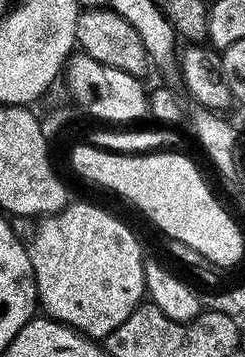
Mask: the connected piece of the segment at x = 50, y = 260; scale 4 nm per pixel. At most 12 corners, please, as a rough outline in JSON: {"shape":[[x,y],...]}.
{"shape":[[66,203],[28,244],[40,310],[103,341],[146,298],[141,243]]}

